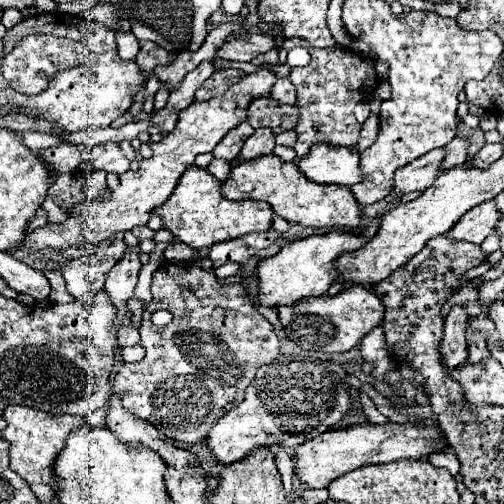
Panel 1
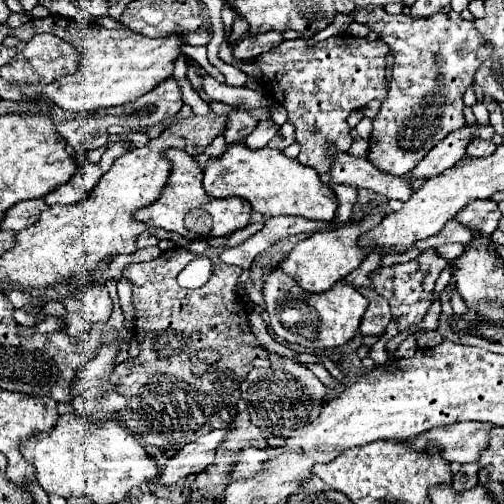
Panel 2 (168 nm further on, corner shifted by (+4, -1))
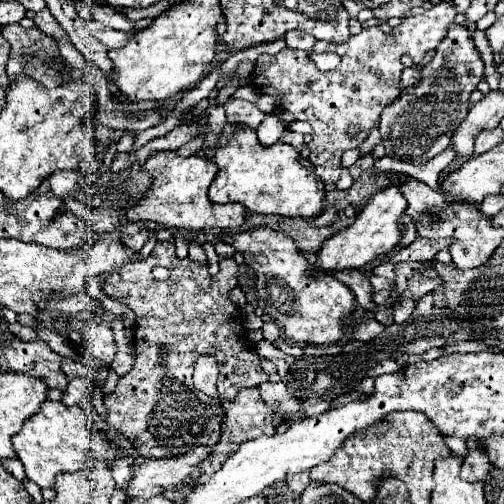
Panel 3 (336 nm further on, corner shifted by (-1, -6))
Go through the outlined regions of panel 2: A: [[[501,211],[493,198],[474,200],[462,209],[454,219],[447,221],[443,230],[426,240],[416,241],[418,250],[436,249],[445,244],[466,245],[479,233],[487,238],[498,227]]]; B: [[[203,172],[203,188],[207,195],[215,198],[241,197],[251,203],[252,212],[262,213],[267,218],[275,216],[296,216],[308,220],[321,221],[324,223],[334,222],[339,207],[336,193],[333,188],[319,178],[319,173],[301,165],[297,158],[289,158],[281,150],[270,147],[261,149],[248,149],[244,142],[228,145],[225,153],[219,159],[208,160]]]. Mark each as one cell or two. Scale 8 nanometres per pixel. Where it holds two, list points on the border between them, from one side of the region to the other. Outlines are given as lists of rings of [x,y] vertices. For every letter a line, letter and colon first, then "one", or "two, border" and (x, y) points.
A: two, border (453, 219), (468, 227), (473, 234)
B: one

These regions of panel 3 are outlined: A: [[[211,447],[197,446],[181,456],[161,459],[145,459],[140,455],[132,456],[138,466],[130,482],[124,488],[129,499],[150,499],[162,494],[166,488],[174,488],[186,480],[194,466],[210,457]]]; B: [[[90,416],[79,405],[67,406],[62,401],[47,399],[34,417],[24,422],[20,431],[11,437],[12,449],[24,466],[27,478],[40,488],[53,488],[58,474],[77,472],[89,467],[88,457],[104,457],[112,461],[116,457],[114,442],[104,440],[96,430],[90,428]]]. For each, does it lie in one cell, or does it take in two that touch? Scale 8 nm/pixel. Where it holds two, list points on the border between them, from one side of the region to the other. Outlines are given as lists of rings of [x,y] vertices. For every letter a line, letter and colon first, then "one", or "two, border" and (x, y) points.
A: one
B: one

